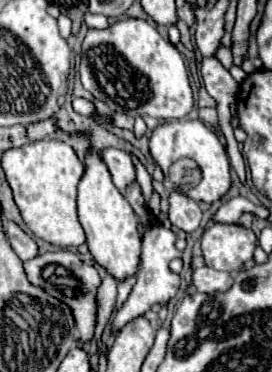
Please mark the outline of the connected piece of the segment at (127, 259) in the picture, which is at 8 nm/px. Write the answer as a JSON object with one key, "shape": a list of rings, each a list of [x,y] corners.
{"shape":[[[90,151],[90,155],[84,161],[84,167],[86,171],[78,185],[78,217],[86,231],[86,243],[96,263],[102,265],[120,283],[128,277],[134,277],[140,267],[142,241],[138,231],[138,219],[130,203],[114,187],[110,171],[96,151]]]}

